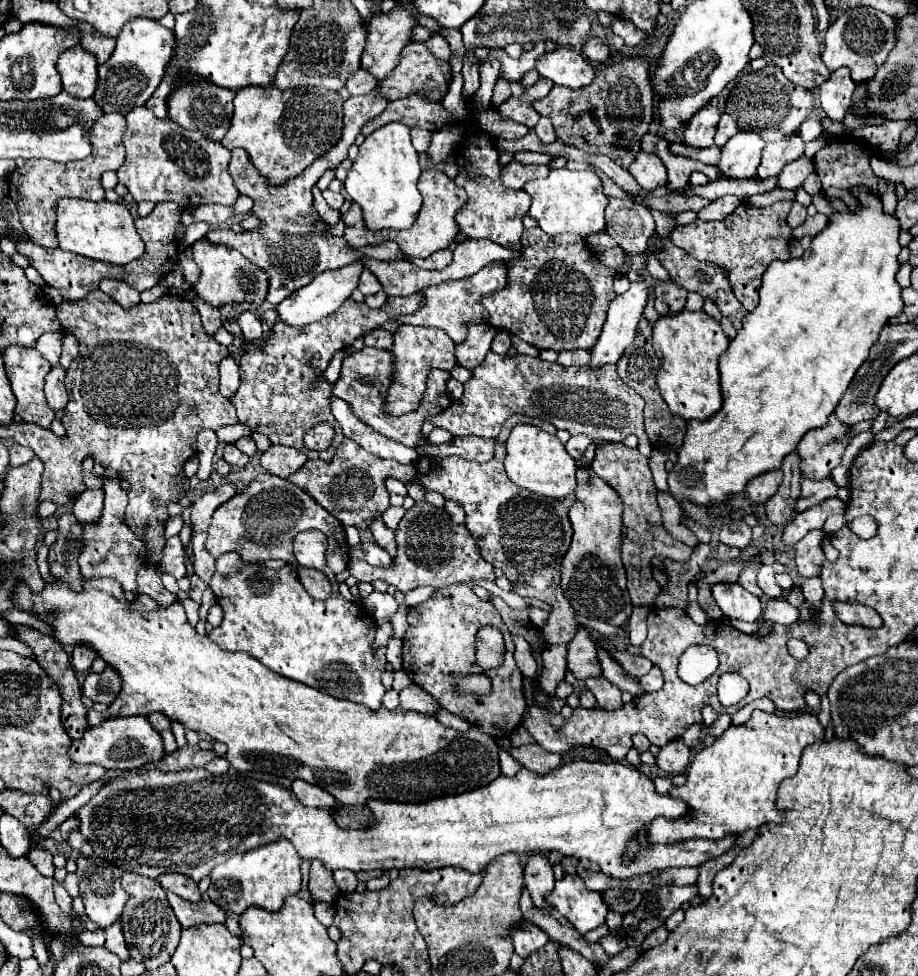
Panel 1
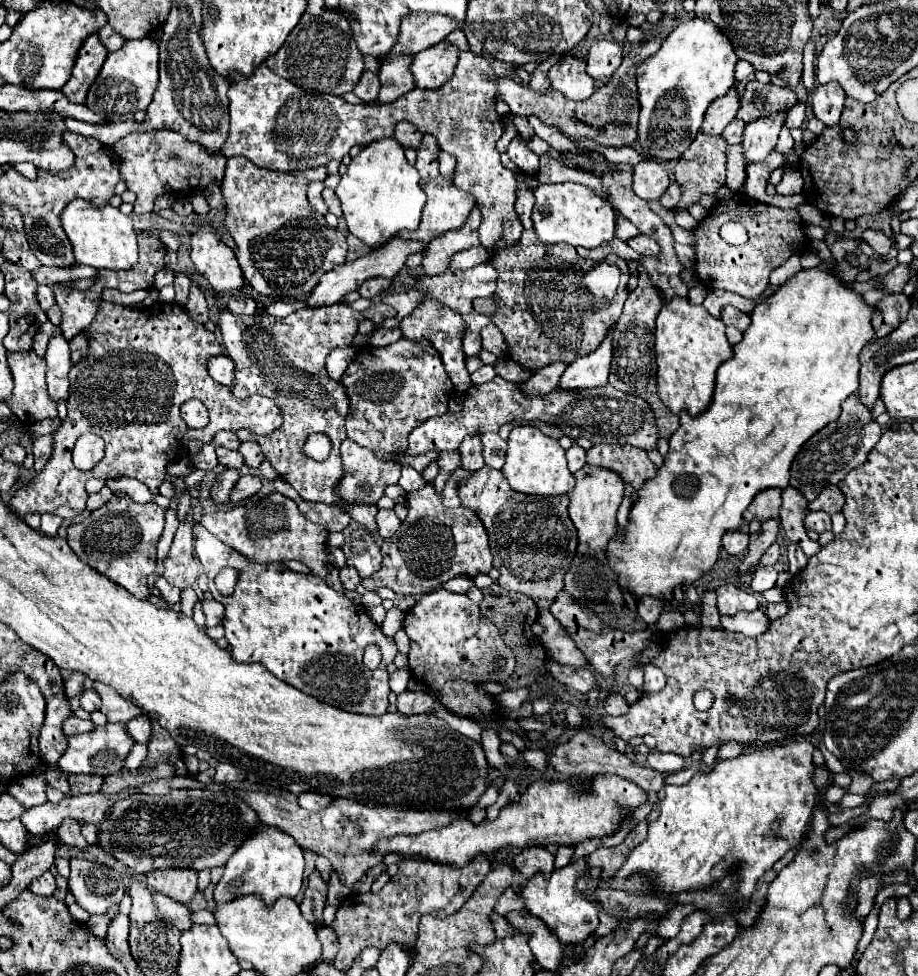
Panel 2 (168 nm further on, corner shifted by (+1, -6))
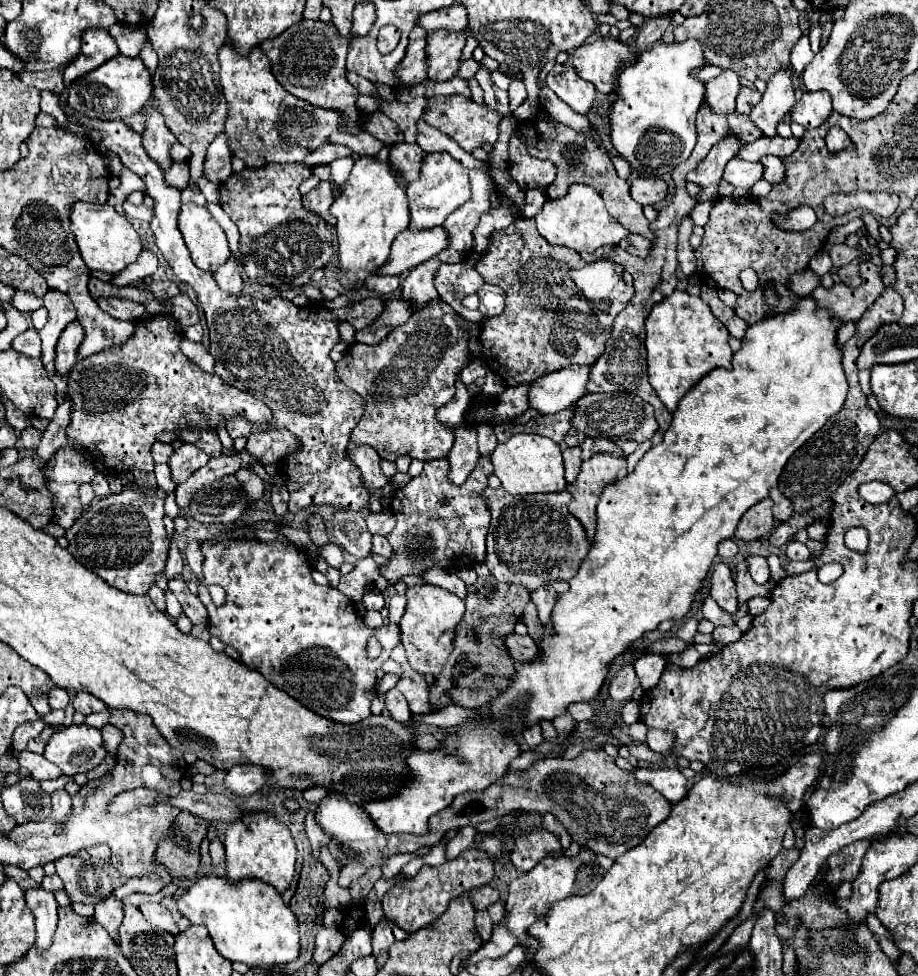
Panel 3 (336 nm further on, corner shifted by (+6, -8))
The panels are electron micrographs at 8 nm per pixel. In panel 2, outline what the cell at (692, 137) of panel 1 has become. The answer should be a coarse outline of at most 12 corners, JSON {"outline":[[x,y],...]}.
{"outline":[[731,88],[705,112],[703,134],[719,136],[735,118],[739,94]]}

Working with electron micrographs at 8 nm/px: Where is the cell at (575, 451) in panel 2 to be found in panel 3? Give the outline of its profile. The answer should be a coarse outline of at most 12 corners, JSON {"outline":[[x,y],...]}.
{"outline":[[580,448],[564,450],[566,482],[574,484],[580,464]]}

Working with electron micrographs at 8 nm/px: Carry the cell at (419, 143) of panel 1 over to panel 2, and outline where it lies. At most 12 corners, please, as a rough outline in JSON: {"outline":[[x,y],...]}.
{"outline":[[411,122],[395,126],[395,140],[417,150],[423,134]]}

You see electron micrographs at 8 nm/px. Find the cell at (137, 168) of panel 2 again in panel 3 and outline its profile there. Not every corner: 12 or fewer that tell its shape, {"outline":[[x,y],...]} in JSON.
{"outline":[[154,98],[146,118],[142,144],[162,170],[172,166],[168,150],[176,136],[166,128]]}

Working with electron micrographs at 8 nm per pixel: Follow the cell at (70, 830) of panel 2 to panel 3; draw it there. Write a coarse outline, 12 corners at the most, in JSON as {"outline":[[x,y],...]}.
{"outline":[[66,790],[52,794],[52,818],[64,822],[72,800]]}

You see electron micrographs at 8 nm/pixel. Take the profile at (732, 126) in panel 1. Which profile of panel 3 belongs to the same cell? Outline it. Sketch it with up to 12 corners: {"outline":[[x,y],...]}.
{"outline":[[728,114],[730,130],[736,138],[758,140],[760,128],[748,114]]}

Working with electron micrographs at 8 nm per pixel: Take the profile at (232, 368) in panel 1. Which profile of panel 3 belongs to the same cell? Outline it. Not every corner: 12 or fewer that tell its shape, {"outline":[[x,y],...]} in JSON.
{"outline":[[182,336],[180,350],[202,370],[214,372],[214,356]]}

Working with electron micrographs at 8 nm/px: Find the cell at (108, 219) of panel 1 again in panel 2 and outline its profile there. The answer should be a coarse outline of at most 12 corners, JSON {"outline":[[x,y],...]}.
{"outline":[[71,200],[61,214],[75,260],[137,264],[137,234],[113,206]]}

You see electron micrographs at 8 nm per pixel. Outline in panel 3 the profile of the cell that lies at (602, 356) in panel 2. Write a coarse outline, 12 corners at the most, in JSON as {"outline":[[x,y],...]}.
{"outline":[[564,368],[532,382],[528,406],[556,414],[574,404],[590,368]]}

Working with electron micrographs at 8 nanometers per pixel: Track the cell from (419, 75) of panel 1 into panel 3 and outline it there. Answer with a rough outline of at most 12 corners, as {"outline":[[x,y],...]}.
{"outline":[[464,32],[428,34],[428,78],[456,76]]}

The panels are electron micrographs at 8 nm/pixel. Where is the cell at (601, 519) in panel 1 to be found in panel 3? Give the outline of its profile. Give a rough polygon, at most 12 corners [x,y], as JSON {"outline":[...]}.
{"outline":[[598,452],[582,464],[568,510],[596,532],[596,504],[610,480],[626,474],[626,458]]}

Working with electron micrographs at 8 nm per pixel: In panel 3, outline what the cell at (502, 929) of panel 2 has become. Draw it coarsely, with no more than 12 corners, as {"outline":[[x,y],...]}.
{"outline":[[476,912],[476,930],[484,942],[492,936],[488,912]]}

